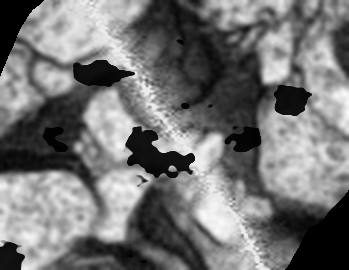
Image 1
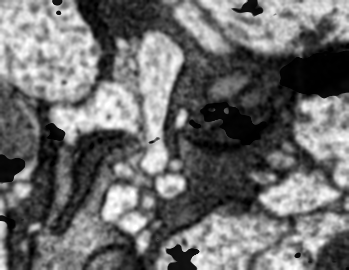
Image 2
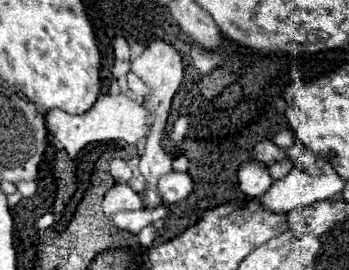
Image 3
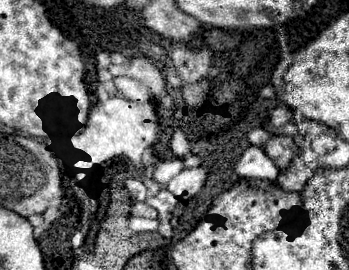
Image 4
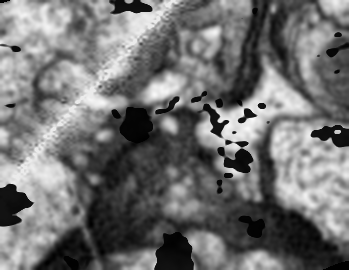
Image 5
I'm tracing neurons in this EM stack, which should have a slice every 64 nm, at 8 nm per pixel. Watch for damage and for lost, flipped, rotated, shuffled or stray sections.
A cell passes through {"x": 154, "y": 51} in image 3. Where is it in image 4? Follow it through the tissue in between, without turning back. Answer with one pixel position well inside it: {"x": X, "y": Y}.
{"x": 142, "y": 69}

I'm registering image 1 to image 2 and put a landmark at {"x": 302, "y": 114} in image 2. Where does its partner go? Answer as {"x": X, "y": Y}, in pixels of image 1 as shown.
{"x": 208, "y": 16}

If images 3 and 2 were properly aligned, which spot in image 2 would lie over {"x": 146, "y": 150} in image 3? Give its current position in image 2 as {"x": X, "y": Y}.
{"x": 149, "y": 148}

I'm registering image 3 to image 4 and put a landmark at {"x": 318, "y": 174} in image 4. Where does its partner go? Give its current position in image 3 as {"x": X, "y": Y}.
{"x": 307, "y": 196}

